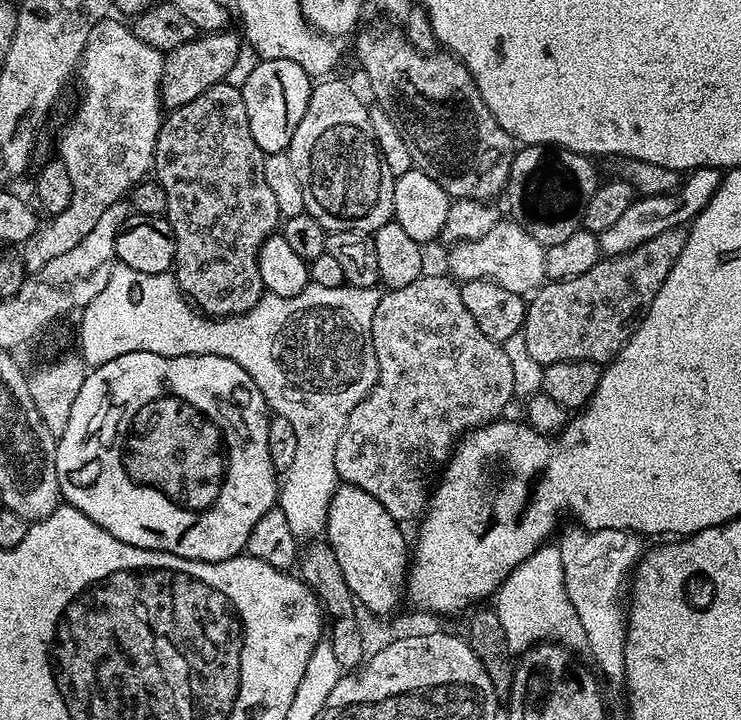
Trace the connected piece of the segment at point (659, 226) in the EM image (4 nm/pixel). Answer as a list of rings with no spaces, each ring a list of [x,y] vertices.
[[[698,168],[689,171],[686,179],[674,192],[667,192],[664,196],[633,199],[626,214],[622,214],[618,222],[598,234],[601,253],[608,258],[622,256],[666,230],[691,225],[698,213],[708,205],[710,198],[714,198],[714,194],[720,189],[721,179],[722,172],[719,168]]]

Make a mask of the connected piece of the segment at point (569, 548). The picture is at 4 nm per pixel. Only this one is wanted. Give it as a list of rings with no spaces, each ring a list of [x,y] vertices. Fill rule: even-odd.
[[[575,526],[576,528],[572,528],[568,533],[565,534],[564,537],[558,541],[558,547],[560,549],[560,561],[562,562],[562,566],[564,567],[564,585],[566,586],[566,590],[568,591],[568,597],[570,598],[572,605],[574,606],[574,610],[578,614],[578,622],[582,622],[582,630],[584,631],[584,640],[586,641],[586,648],[588,644],[588,648],[592,651],[592,656],[596,659],[597,664],[600,666],[601,672],[604,674],[605,678],[608,679],[608,684],[612,688],[620,688],[623,689],[625,687],[624,683],[624,671],[626,670],[626,662],[624,661],[624,633],[626,631],[626,616],[622,611],[622,604],[620,608],[620,595],[625,595],[626,592],[626,581],[629,579],[630,573],[633,571],[634,565],[637,563],[638,555],[636,556],[636,544],[635,539],[632,538],[624,538],[628,540],[624,540],[621,544],[604,544],[600,545],[599,535],[593,534],[591,531],[585,530],[583,527]]]

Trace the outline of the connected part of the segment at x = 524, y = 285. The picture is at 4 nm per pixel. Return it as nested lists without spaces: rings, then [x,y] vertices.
[[[501,222],[495,224],[490,231],[484,233],[483,236],[479,236],[476,240],[466,240],[457,243],[455,247],[449,251],[452,253],[448,256],[448,268],[453,272],[451,275],[460,282],[466,280],[489,280],[498,286],[506,286],[506,290],[510,290],[511,292],[528,294],[545,283],[545,251],[544,245],[539,244],[534,238],[530,238],[530,234],[524,229],[523,224],[519,222],[513,222],[513,224]]]

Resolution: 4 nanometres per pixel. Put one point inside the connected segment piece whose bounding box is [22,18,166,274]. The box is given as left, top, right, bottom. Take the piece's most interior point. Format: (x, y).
(112, 147)

